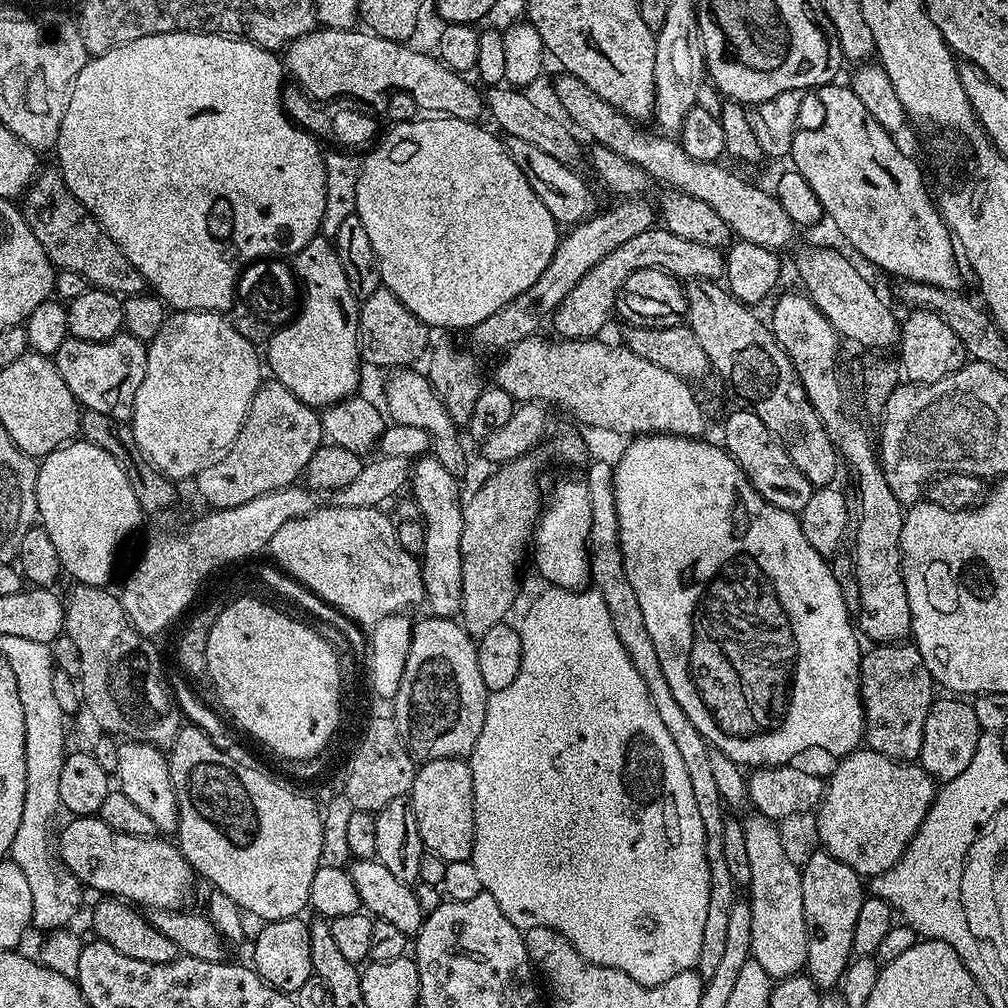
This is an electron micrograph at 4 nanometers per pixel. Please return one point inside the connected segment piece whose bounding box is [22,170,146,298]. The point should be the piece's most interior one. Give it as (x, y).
(73, 240)

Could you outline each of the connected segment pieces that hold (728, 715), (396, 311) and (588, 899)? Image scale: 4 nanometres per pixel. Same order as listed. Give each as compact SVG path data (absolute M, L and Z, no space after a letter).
M638 436L621 454L620 461L614 464L614 494L626 578L630 578L630 586L634 586L646 631L654 642L654 650L658 650L662 674L666 674L666 682L670 682L670 690L678 706L682 706L686 718L694 722L694 730L698 730L698 734L702 734L711 747L722 750L722 754L736 764L749 769L792 764L795 756L811 748L821 748L835 758L848 756L861 747L864 740L864 703L860 700L862 647L853 621L852 624L848 621L850 611L831 573L830 563L822 554L818 554L818 550L814 550L814 546L810 546L810 542L806 542L806 534L802 534L797 513L778 510L778 506L766 502L766 498L754 490L735 458L719 443L707 444L706 441L689 436Z
M381 286L370 298L361 301L359 314L359 338L361 359L368 365L388 366L390 370L404 368L429 349L431 331L416 315L398 301L396 295Z
M551 586L545 587L545 592L533 602L528 608L528 613L524 616L524 621L518 624L518 631L522 638L522 666L518 670L518 678L506 686L506 690L498 690L488 697L486 706L486 722L482 722L482 734L478 734L478 742L474 742L470 753L470 763L472 766L472 777L474 778L474 830L476 831L476 841L472 851L472 871L479 887L488 892L498 902L502 914L514 922L514 926L521 930L546 926L560 932L590 962L598 966L606 966L614 970L622 970L634 978L642 986L649 988L655 984L666 982L678 974L696 968L696 963L700 957L700 947L702 946L702 930L706 930L706 902L710 902L710 870L708 869L708 859L706 858L706 846L704 845L704 827L702 818L698 815L698 806L694 803L694 794L690 787L690 778L686 775L686 765L682 762L682 754L678 754L678 746L674 746L674 738L670 738L670 733L666 730L662 718L658 718L658 710L654 710L654 702L650 702L650 694L646 688L646 682L642 674L636 668L636 663L632 661L631 654L626 650L622 638L618 638L614 622L610 618L610 610L606 602L602 600L602 594L595 590L562 590Z

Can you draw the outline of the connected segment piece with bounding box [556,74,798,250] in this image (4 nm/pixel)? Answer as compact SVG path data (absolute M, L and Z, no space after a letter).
M560 74L556 80L556 100L565 112L563 115L577 129L580 127L590 139L596 140L592 142L606 150L614 150L614 154L629 160L631 164L637 164L653 181L662 180L683 195L693 196L706 202L708 206L714 206L714 210L718 210L718 214L726 218L726 222L739 239L773 250L781 250L780 248L791 242L792 235L798 232L790 214L782 210L771 191L763 192L758 185L747 184L738 173L723 168L723 163L698 162L690 158L679 139L671 135L650 136L643 132L640 129L643 127L637 121L610 106L610 102L598 98L598 94L594 94L594 90L586 86L586 82L567 74Z

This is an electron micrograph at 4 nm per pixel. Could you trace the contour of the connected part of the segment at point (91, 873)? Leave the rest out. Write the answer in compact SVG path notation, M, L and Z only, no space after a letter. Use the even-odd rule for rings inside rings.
M99 815L94 816L78 816L69 819L69 824L65 826L60 832L60 844L58 840L58 860L63 867L67 868L85 889L93 888L96 892L104 892L100 894L107 894L112 898L119 898L125 902L131 902L133 905L141 906L145 904L148 910L155 910L158 908L175 908L177 910L183 909L184 904L188 900L188 895L192 892L192 880L194 881L194 873L192 867L188 865L188 860L182 855L179 847L175 843L167 844L167 839L157 838L156 836L135 836L134 834L122 834L118 830L110 830L110 826L106 826L106 822L100 820Z

